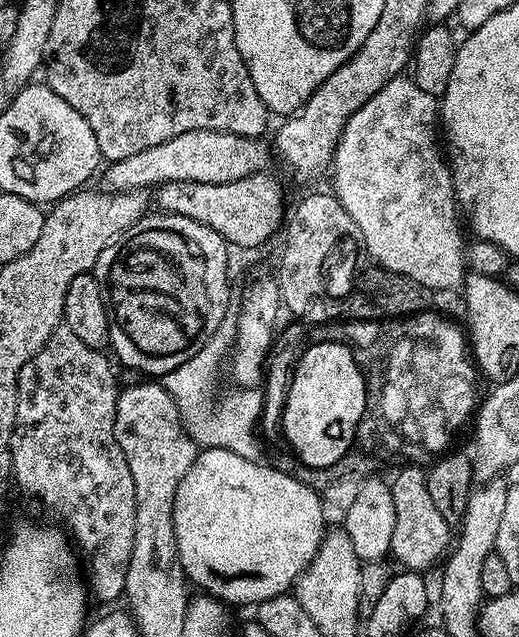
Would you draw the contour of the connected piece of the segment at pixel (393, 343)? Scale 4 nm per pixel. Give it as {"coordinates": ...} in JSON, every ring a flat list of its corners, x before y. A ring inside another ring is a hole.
{"coordinates":[[419,311,375,321,324,321,311,330,312,341,337,341,346,345,362,371,366,407,356,431,356,441,368,453,397,453,408,463,431,462,449,448,452,436,467,421,469,424,477,408,478,370,470,356,469,338,461,326,459,329,450,318,434,312]]}

